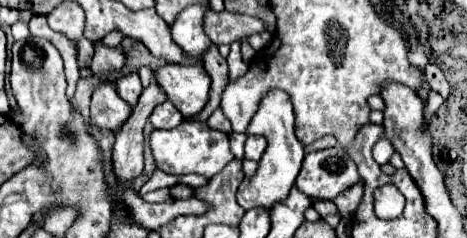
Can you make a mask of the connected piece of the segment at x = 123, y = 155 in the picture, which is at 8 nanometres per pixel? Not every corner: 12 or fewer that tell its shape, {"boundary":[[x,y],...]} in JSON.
{"boundary":[[151,82],[115,132],[119,180],[143,172],[143,126],[165,94]]}

